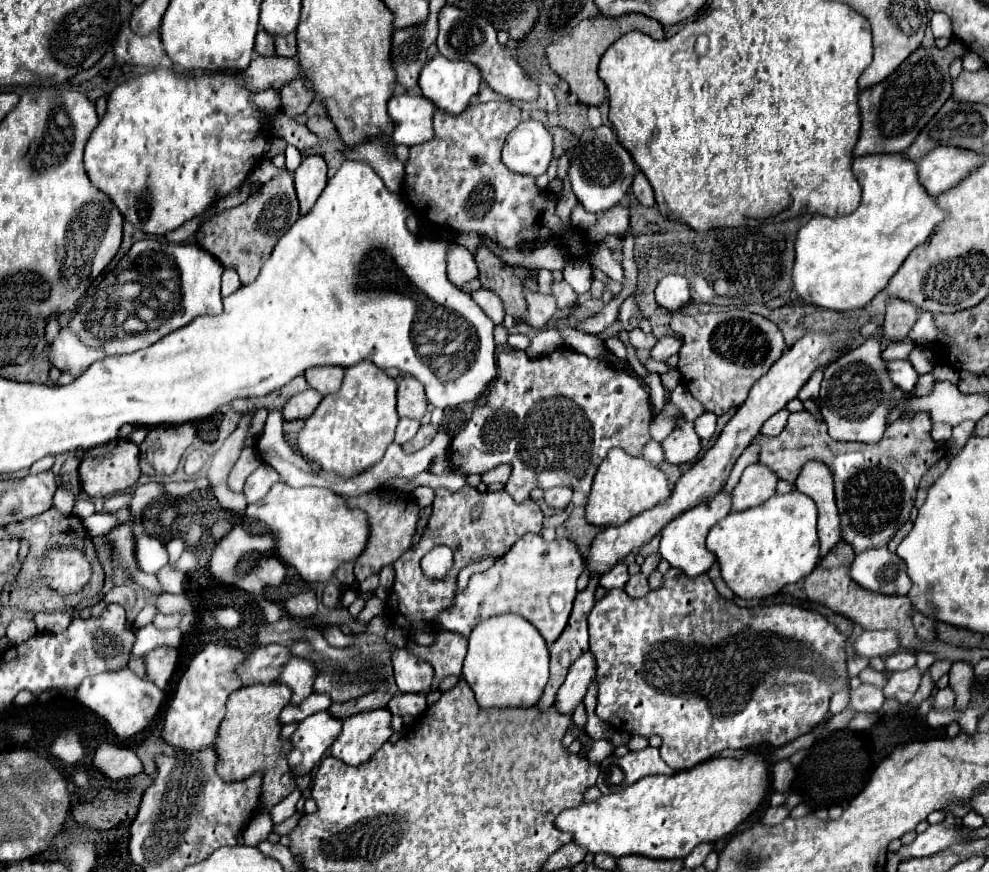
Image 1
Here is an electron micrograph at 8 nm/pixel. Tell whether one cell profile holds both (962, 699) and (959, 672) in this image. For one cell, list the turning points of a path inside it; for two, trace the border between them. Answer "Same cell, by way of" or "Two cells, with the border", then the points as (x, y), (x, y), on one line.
Same cell, by way of (960, 686)

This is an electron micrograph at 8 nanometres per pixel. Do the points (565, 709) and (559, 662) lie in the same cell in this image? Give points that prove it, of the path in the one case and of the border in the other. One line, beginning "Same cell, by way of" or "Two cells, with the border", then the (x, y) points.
Two cells, with the border (553, 706), (557, 690), (564, 683), (572, 663), (589, 650)

